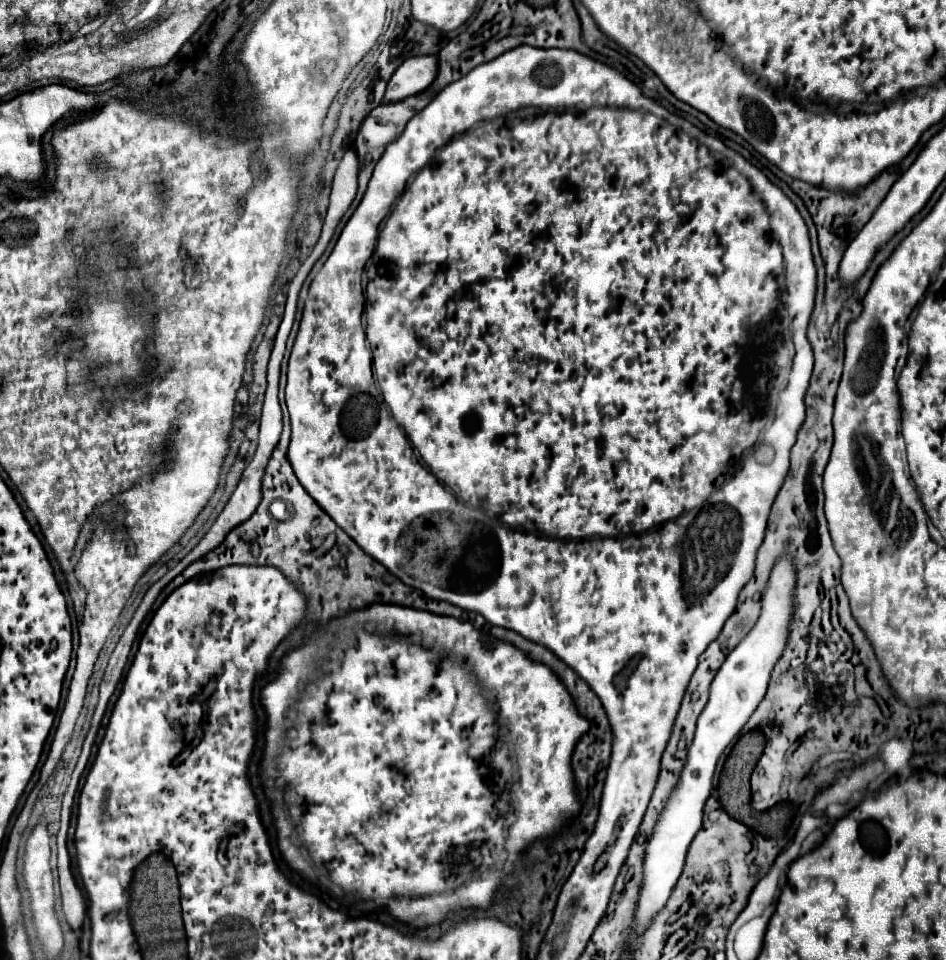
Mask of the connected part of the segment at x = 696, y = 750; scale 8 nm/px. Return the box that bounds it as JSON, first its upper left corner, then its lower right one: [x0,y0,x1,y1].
[632,556,796,938]

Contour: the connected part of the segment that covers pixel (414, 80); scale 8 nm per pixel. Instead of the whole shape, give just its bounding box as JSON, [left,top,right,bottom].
[384,56,438,100]

